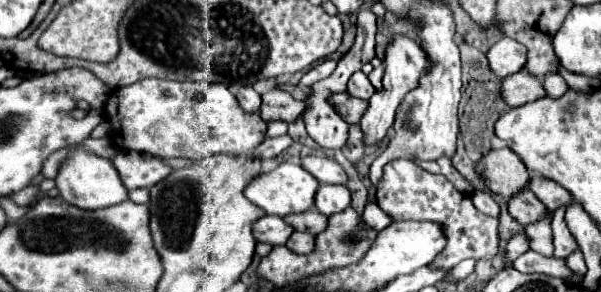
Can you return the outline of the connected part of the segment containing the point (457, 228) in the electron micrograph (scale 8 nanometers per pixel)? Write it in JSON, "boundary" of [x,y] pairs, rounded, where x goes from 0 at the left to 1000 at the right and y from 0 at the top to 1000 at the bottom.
{"boundary":[[[657,545],[647,551],[637,572],[637,606],[624,634],[624,675],[637,723],[657,743],[657,757],[691,750],[691,757],[727,757],[740,777],[744,846],[724,880],[717,908],[727,908],[734,921],[754,921],[770,887],[817,887],[830,866],[827,832],[827,743],[814,743],[797,729],[784,682],[770,661],[764,661],[750,620],[744,620],[737,599],[707,592],[697,565],[691,565],[681,545]]]}

